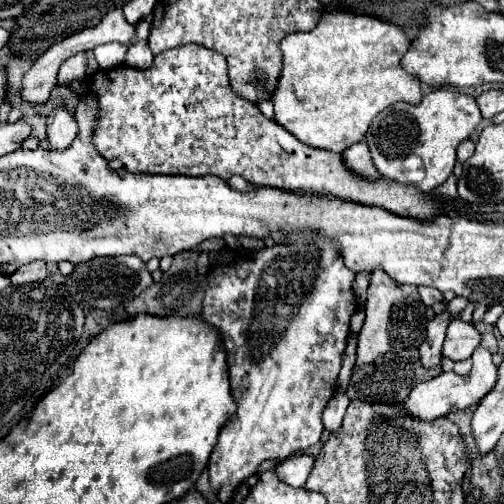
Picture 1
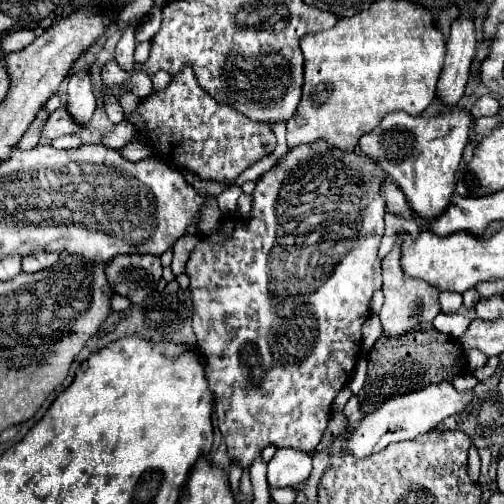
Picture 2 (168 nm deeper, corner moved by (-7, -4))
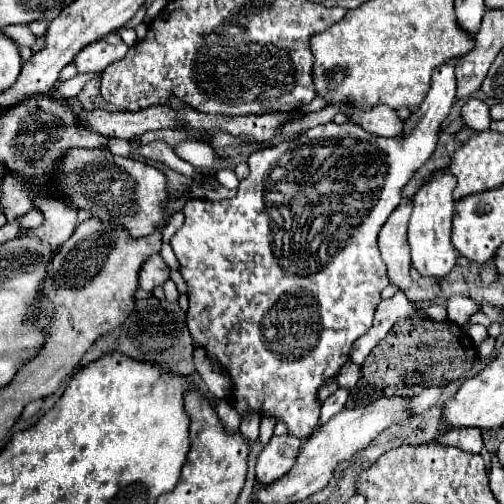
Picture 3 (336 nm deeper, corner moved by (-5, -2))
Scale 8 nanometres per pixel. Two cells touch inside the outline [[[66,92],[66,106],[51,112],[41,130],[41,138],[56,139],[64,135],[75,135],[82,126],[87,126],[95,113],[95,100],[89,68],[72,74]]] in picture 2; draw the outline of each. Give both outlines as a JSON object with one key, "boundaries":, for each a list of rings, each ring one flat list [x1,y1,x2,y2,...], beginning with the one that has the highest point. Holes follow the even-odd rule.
{"boundaries":[[[82,68,75,74,72,74,68,82,68,91,66,92,67,108,69,115,80,123,81,126,87,126,95,113,95,100,93,95,93,86,91,85,91,74,89,68]],[[60,106,51,112,47,122,45,122,41,130,41,138,56,139,64,135,75,135,81,128,80,123,76,123,72,115,69,115,67,106]]]}

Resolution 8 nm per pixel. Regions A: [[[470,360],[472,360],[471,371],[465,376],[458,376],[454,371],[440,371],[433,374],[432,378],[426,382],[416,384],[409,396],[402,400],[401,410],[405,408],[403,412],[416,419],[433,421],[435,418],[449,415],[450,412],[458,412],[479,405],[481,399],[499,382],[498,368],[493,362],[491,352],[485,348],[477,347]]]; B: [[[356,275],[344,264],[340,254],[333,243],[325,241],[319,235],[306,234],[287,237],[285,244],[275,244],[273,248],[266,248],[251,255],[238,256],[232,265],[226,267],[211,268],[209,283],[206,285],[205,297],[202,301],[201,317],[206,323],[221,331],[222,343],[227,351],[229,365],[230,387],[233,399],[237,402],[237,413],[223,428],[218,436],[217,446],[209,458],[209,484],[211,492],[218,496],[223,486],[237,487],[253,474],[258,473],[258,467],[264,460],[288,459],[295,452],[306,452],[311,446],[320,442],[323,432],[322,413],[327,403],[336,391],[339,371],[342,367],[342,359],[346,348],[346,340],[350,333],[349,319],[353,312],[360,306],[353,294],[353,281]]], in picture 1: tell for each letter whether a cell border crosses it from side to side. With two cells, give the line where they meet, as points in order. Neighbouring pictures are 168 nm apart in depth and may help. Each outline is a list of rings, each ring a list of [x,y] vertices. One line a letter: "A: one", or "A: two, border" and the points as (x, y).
A: one
B: one

